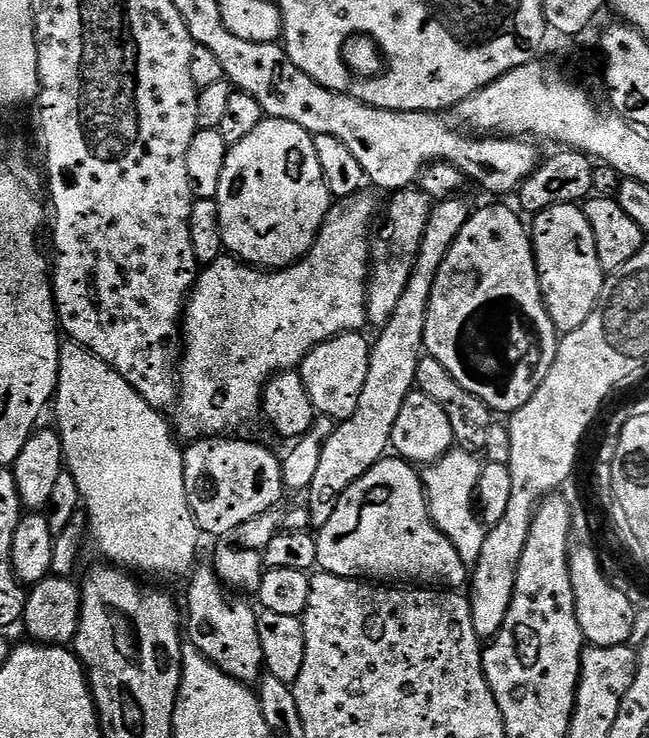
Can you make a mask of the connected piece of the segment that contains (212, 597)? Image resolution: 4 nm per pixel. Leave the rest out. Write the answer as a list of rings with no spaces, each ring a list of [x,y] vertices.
[[[205,566],[205,568],[197,567],[195,571],[191,573],[190,579],[187,581],[188,584],[188,616],[186,612],[186,636],[190,639],[191,647],[197,648],[199,652],[201,652],[207,660],[212,664],[217,664],[220,669],[227,674],[228,676],[233,676],[236,680],[241,680],[243,684],[252,686],[257,683],[261,679],[262,673],[265,671],[264,666],[264,655],[262,654],[262,641],[258,639],[258,612],[255,607],[251,608],[250,605],[247,604],[244,600],[239,600],[239,595],[229,594],[224,585],[220,583],[219,578],[216,577],[216,569],[211,566]]]

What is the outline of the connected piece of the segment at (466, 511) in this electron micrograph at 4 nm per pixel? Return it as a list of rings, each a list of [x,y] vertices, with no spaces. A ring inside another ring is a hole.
[[[453,450],[436,463],[427,465],[422,472],[432,520],[440,527],[440,532],[446,534],[450,542],[454,542],[458,554],[465,558],[479,557],[486,535],[485,525],[474,511],[474,501],[477,499],[476,487],[480,481],[482,467],[481,461],[476,461],[476,456],[477,453],[472,450]]]

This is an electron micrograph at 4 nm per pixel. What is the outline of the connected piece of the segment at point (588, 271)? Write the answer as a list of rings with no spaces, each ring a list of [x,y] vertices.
[[[580,204],[550,206],[535,213],[533,220],[536,221],[530,224],[530,235],[532,250],[536,253],[536,273],[540,279],[540,293],[544,305],[557,333],[573,332],[578,330],[578,326],[582,326],[582,322],[586,322],[586,318],[590,318],[590,314],[594,314],[604,289],[606,274],[602,270],[602,262],[598,262],[598,246],[594,246],[594,230],[590,230],[590,222]]]

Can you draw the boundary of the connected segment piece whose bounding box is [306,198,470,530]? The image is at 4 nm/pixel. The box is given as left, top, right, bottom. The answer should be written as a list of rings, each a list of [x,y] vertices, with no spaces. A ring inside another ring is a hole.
[[[449,198],[433,203],[416,265],[410,274],[410,282],[406,282],[406,290],[402,290],[402,298],[398,298],[394,314],[390,314],[390,318],[379,329],[380,337],[371,345],[370,370],[366,374],[366,386],[362,386],[362,398],[358,398],[354,414],[339,421],[322,446],[318,471],[314,473],[314,482],[306,493],[306,499],[309,500],[306,507],[312,515],[313,529],[324,529],[326,522],[330,522],[330,514],[334,514],[336,501],[341,494],[355,480],[362,478],[362,474],[370,471],[379,460],[385,459],[389,451],[394,421],[402,411],[402,402],[406,402],[408,395],[416,388],[418,362],[425,351],[426,314],[438,270],[446,254],[450,254],[450,246],[454,246],[458,234],[462,234],[462,226],[466,226],[470,215],[467,202],[458,199],[460,198]]]

